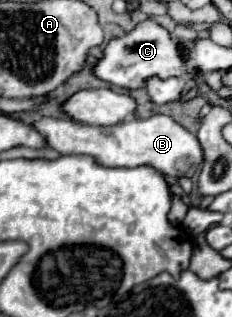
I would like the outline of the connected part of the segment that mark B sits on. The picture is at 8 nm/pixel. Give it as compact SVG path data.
M168 115L132 119L114 127L90 127L56 117L40 117L30 125L46 139L46 149L56 149L60 155L88 155L96 161L96 165L102 167L148 165L166 177L192 177L202 163L202 149L198 139Z

